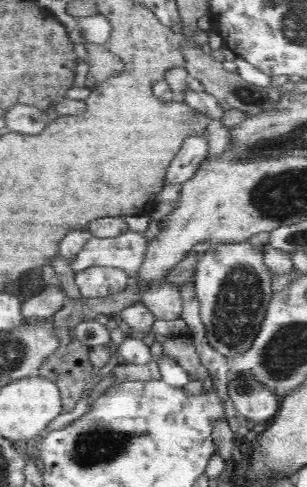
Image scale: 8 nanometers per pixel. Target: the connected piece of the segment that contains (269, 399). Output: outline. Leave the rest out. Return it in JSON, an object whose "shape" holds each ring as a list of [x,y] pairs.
{"shape":[[[252,376],[230,379],[227,392],[240,415],[255,423],[265,423],[272,419],[280,408],[278,395]]]}

